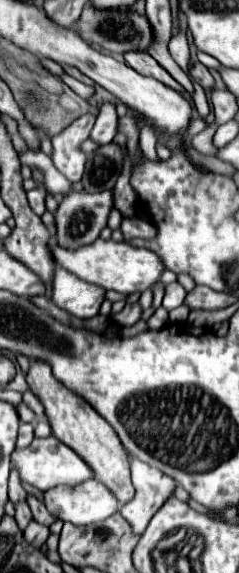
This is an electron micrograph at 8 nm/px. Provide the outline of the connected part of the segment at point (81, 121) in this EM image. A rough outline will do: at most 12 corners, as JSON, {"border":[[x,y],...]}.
{"border":[[86,113],[52,137],[52,163],[70,181],[86,165],[82,143],[96,115]]}

